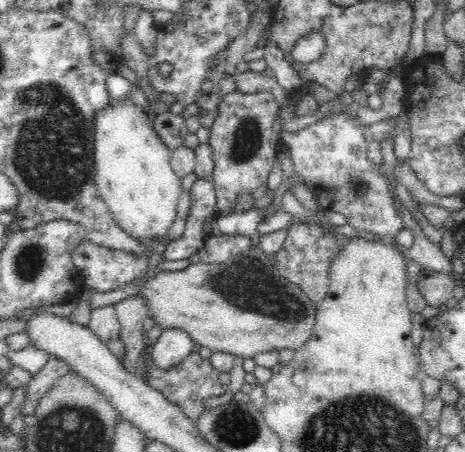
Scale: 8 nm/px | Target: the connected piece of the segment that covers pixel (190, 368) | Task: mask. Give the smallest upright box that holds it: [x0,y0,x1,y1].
[142,352,230,426]

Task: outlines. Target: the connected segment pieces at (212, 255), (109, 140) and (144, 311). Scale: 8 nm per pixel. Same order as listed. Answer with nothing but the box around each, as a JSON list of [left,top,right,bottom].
[[198,234,248,264],[93,96,182,244],[113,294,150,374]]

